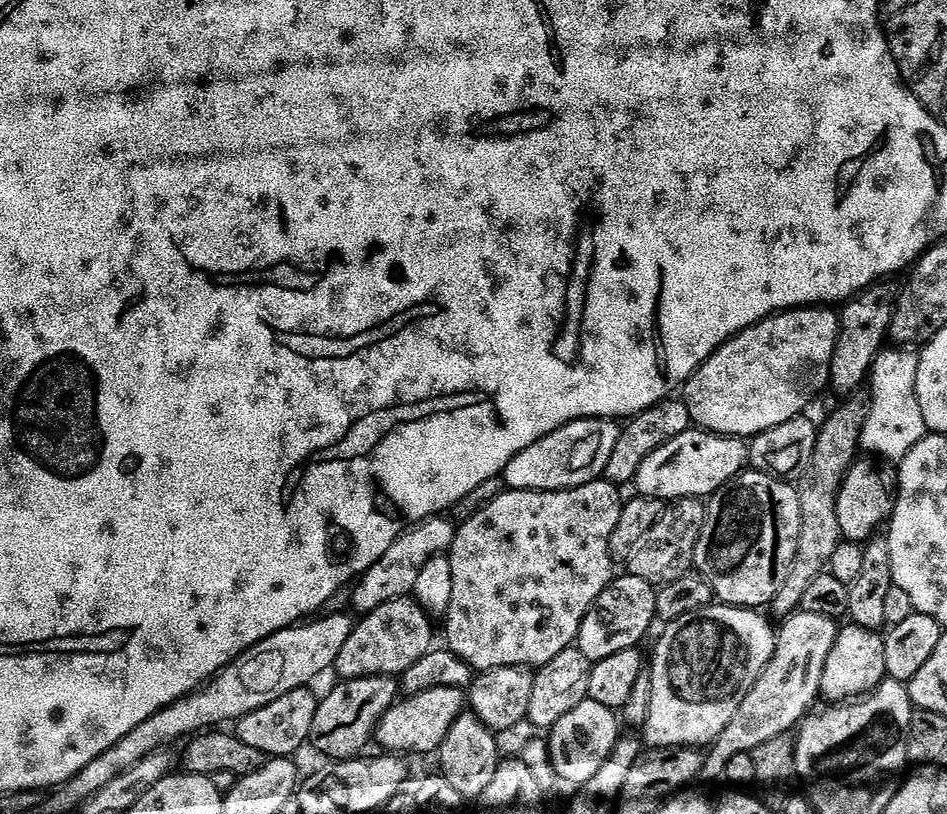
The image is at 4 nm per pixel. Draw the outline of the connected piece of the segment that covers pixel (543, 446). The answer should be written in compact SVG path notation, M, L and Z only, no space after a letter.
M596 418L586 420L570 420L551 432L545 432L531 444L523 445L516 456L510 458L508 464L502 469L502 480L505 480L509 489L522 488L534 492L555 492L558 488L569 487L571 476L576 476L579 472L584 472L596 460L596 455L600 452L600 424L601 421Z

